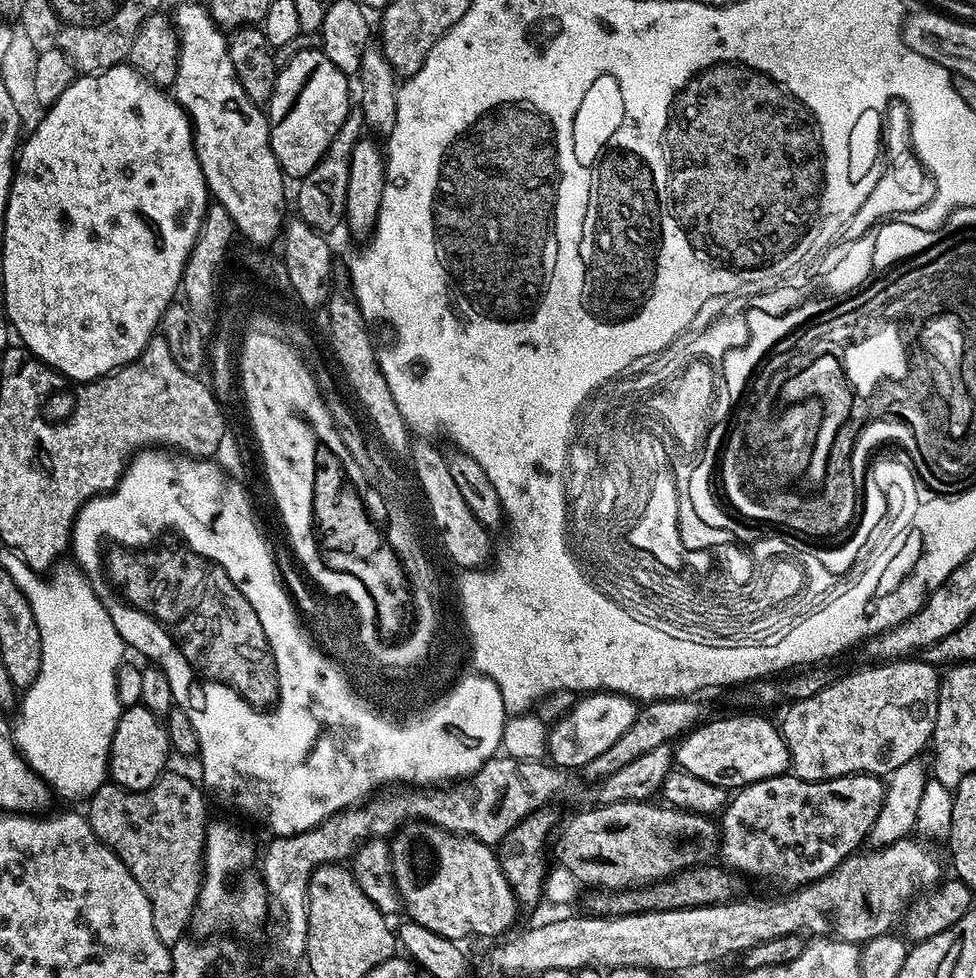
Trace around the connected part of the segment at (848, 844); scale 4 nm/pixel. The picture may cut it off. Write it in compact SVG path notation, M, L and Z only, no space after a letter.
M859 772L853 776L839 776L833 780L799 780L794 774L785 774L748 784L745 788L739 789L733 795L736 797L733 800L731 797L722 809L722 815L718 820L719 859L724 859L725 861L721 861L733 872L743 874L745 877L748 875L757 876L760 880L773 880L776 884L784 883L785 889L788 890L795 890L805 884L811 884L813 880L821 880L823 876L834 871L848 856L853 855L863 845L860 844L863 840L867 841L869 839L874 822L878 818L878 810L882 810L885 787L885 781L881 777L868 776L864 772Z

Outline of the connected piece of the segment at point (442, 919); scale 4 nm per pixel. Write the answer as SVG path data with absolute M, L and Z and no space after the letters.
M416 818L391 837L390 847L392 877L403 911L418 926L464 942L467 936L503 937L515 922L516 895L500 869L499 855L489 845Z

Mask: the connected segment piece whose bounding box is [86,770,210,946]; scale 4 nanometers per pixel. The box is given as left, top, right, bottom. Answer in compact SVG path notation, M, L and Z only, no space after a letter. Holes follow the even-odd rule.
M165 771L146 790L131 792L105 782L87 801L88 825L125 863L145 891L155 933L167 946L185 939L199 898L204 840L210 823L201 785L180 772ZM201 792L201 793L200 793ZM186 931L187 932L184 932Z

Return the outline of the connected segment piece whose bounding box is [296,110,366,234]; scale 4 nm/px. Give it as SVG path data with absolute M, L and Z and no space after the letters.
M358 110L349 111L348 117L342 122L338 134L334 134L334 142L326 150L326 154L300 181L300 189L296 192L296 208L299 219L305 220L314 230L332 234L336 227L344 224L346 210L346 185L350 178L350 154L357 140L365 131L364 116Z

